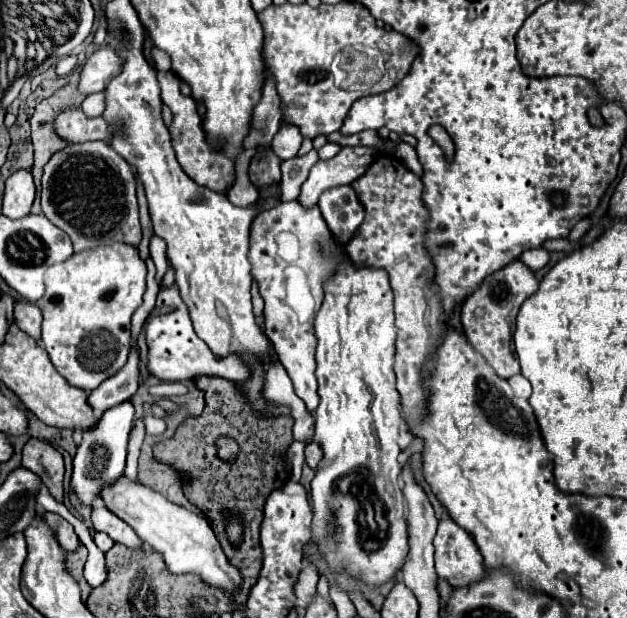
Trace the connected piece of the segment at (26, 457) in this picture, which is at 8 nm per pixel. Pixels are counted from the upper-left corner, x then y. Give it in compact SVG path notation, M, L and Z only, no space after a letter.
M30 438L22 450L22 466L40 476L56 502L64 500L64 460L54 446L38 438Z

